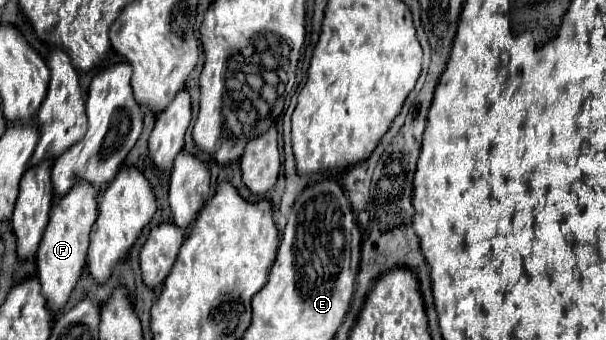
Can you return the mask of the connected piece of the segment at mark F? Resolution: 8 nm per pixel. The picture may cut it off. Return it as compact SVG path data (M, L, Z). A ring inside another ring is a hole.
M77 178L73 188L51 206L49 224L37 250L37 276L43 288L43 296L47 298L47 304L53 312L59 312L67 304L71 290L87 266L89 236L97 220L97 196L99 188L93 188L93 184Z

